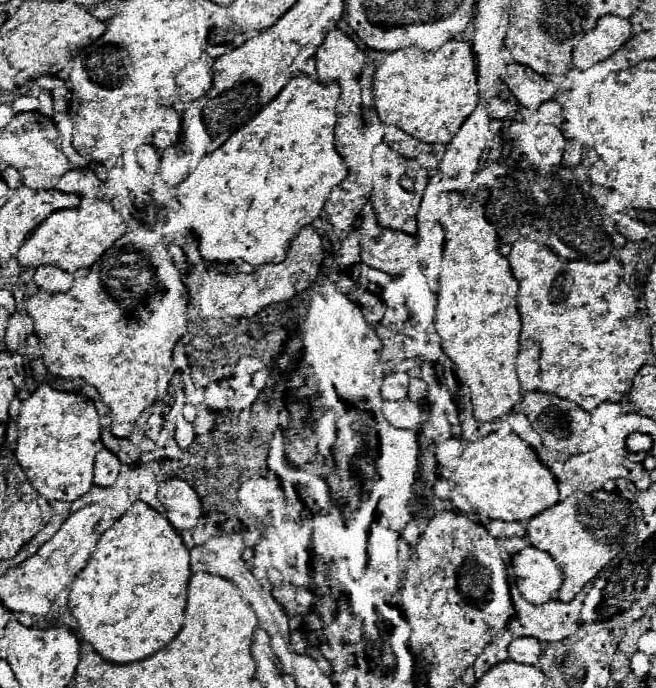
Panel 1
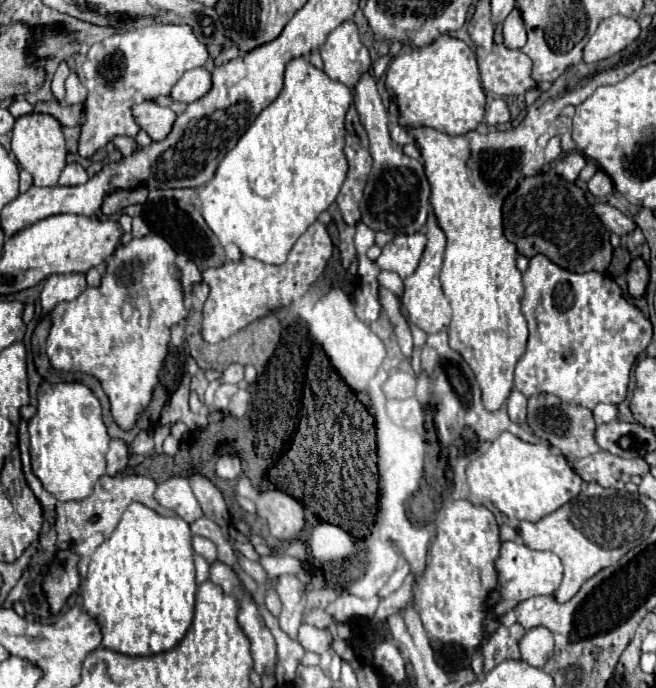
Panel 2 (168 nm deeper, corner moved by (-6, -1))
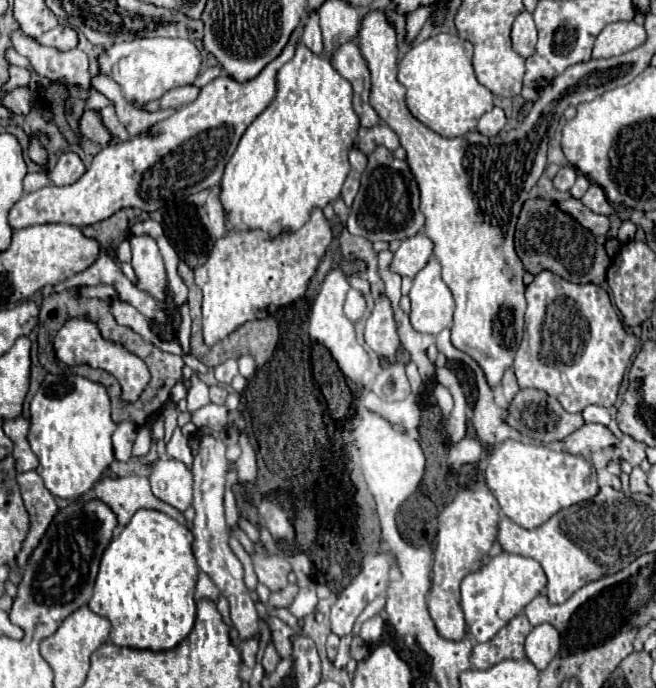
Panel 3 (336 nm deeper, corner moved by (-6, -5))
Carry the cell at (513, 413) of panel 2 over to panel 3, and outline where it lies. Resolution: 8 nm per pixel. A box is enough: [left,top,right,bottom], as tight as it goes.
[502,368,520,400]

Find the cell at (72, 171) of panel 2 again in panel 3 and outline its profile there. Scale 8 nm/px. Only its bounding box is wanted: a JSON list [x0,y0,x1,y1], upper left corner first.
[48,152,86,186]

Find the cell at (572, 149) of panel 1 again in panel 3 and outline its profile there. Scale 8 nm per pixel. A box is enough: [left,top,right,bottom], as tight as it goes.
[554,166,576,192]

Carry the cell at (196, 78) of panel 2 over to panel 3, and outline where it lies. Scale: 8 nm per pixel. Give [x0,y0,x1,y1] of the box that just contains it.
[142,86,198,112]

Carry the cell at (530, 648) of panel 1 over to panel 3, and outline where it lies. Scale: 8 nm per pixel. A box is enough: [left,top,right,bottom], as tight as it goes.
[526,624,560,670]

